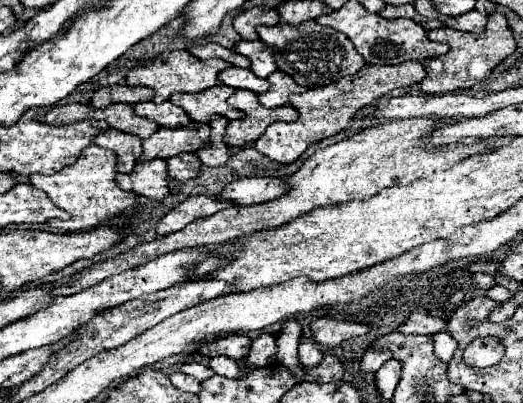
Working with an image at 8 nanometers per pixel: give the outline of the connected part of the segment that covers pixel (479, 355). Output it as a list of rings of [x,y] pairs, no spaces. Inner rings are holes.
[[[479,337],[465,349],[463,358],[464,362],[471,367],[478,365],[478,368],[485,368],[498,363],[504,353],[504,347],[500,347],[496,339]]]

